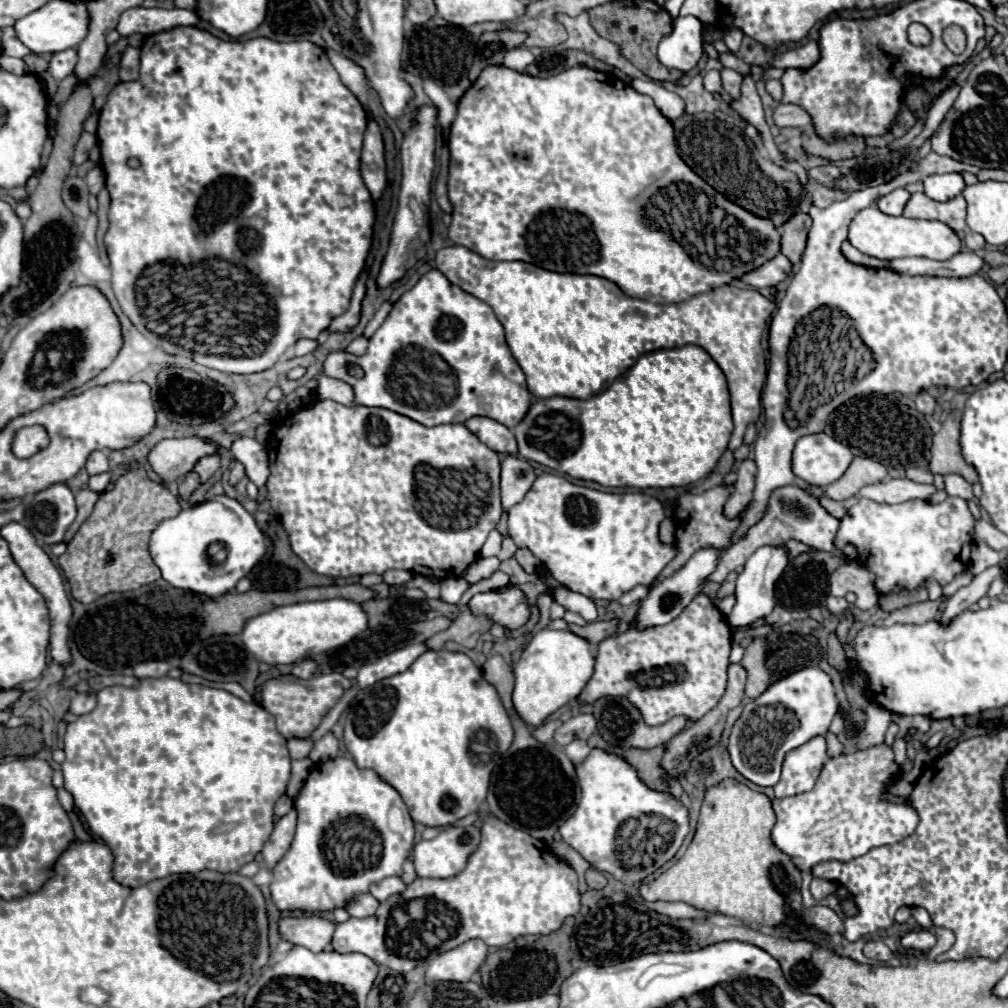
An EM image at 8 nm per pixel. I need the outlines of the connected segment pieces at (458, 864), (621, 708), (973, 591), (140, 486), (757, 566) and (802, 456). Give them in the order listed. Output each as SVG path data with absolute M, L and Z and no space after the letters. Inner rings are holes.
M472 824L472 826L448 826L436 838L420 840L412 850L416 874L420 878L454 878L454 876L458 876L466 868L468 858L478 850L480 838L482 838L480 828Z
M604 696L604 698L596 700L594 708L592 708L592 714L598 720L598 732L602 734L602 738L610 746L616 746L616 748L622 748L622 750L632 748L632 746L636 746L636 748L656 748L656 746L662 746L668 740L672 740L678 732L682 732L686 728L686 722L688 722L684 716L674 716L666 724L648 726L644 722L640 710L624 696Z
M990 566L990 568L986 568L984 572L980 572L978 576L974 576L974 580L972 580L968 586L960 588L960 590L946 602L946 608L944 608L942 616L940 616L940 622L950 622L954 616L958 616L960 612L968 610L970 604L974 604L974 602L978 602L982 596L986 596L986 594L988 594L988 588L990 588L990 584L992 584L992 580L998 578L1000 574L1002 574L1002 568L1000 568L1000 566Z
M136 468L124 474L112 490L102 492L94 512L70 540L68 550L58 558L58 564L70 582L72 598L82 604L90 604L108 592L136 590L160 580L162 572L150 556L148 542L160 520L174 518L178 512L180 504L168 494L166 486L146 480L144 472ZM108 556L114 558L112 564L106 562Z
M786 544L782 546L762 546L758 548L746 562L744 570L736 580L736 606L728 616L730 626L748 626L758 618L766 618L774 608L774 584L782 576L784 568L790 564L790 550Z
M820 434L802 436L792 454L792 470L808 484L828 486L852 464L852 452L834 438Z

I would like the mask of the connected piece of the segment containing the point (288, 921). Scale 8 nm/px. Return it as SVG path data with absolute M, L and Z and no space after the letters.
M300 916L300 918L282 918L278 924L280 938L294 944L294 946L304 946L310 952L322 952L328 948L332 934L334 934L334 924L328 922L322 916Z

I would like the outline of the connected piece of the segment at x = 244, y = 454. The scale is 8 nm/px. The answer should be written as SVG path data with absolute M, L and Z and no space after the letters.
M236 438L230 446L230 454L240 460L245 466L247 477L258 488L262 488L268 480L268 451L260 442L256 442L254 438Z

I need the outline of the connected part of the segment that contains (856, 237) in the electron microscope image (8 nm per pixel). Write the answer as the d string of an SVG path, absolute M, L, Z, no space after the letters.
M876 204L858 212L848 226L848 242L860 252L880 258L894 260L904 256L924 256L930 260L950 260L962 248L960 238L942 222L936 220L910 220L904 216L888 216L880 212Z

